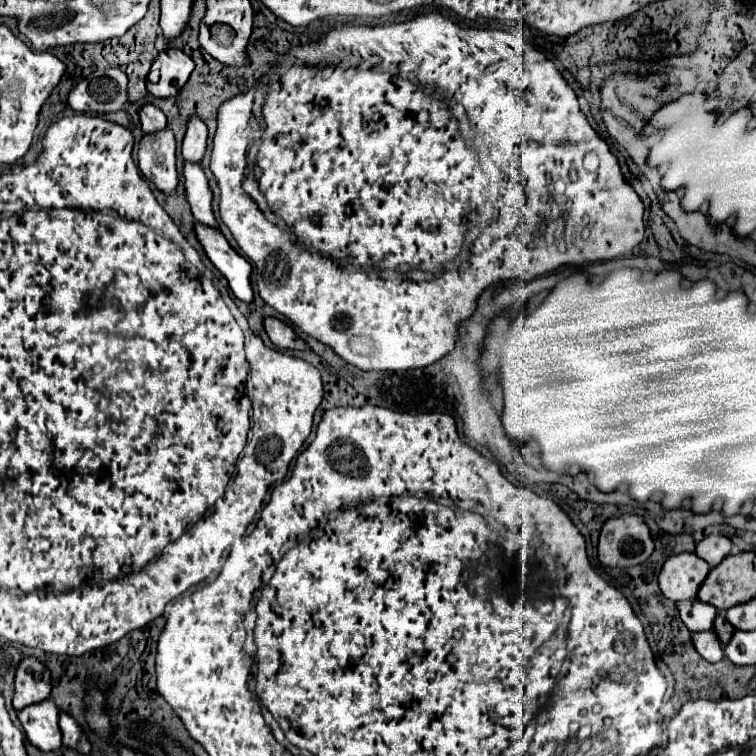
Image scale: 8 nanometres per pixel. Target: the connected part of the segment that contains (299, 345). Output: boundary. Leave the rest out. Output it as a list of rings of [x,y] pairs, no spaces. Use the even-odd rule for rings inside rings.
[[[267,317],[265,319],[265,331],[275,347],[279,349],[309,349],[309,345],[297,337],[297,333],[283,321]]]

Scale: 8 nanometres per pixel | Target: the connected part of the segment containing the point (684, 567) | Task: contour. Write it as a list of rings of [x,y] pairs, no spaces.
[[[679,553],[665,561],[659,573],[659,585],[671,601],[695,601],[701,583],[709,573],[709,565],[697,553]]]

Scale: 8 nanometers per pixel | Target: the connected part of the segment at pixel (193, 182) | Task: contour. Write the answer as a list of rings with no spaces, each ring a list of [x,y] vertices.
[[[185,163],[185,191],[187,191],[187,201],[191,205],[193,217],[205,225],[205,227],[213,227],[219,229],[219,223],[213,215],[211,209],[211,201],[213,201],[213,193],[209,189],[209,181],[203,173],[203,169],[197,163]]]

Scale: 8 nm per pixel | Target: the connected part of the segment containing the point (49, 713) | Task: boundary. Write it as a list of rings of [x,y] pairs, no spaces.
[[[53,699],[29,705],[19,711],[19,721],[27,733],[31,745],[41,751],[57,751],[61,747],[61,729],[59,729],[59,709]]]

